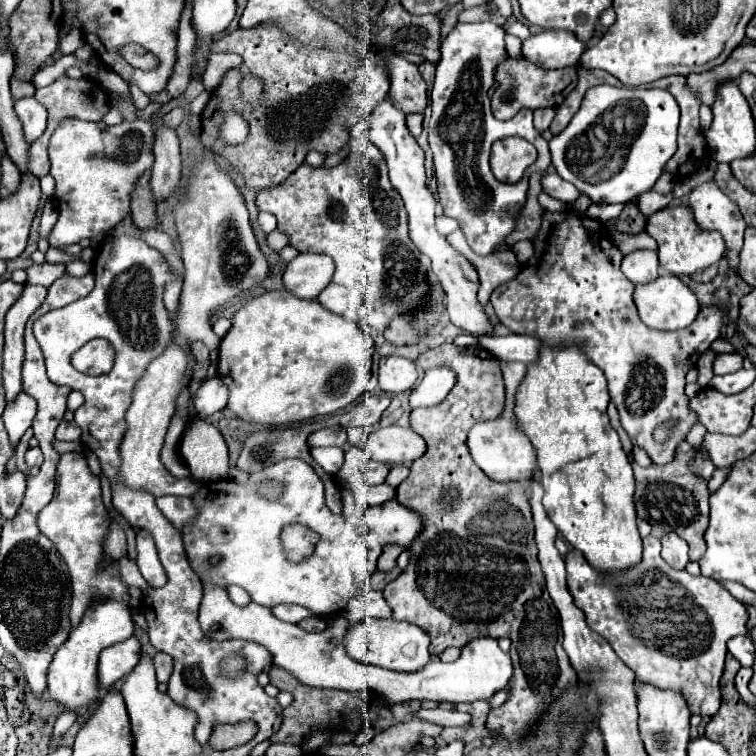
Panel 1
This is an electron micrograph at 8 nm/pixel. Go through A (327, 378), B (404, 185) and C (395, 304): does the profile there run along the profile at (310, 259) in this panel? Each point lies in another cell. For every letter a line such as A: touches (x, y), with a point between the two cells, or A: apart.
A: touches (298, 296)
B: apart
C: touches (325, 254)

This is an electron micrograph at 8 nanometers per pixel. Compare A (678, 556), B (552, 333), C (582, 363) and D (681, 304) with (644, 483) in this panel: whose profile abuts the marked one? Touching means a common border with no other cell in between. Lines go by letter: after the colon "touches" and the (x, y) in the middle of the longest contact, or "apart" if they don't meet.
A: touches (683, 540)
B: touches (674, 456)
C: touches (634, 489)
D: apart

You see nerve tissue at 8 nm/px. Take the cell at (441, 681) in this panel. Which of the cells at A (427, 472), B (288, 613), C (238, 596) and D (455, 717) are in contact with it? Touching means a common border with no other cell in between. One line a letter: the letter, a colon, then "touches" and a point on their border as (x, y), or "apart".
A: touches (479, 636)
B: touches (281, 619)
C: touches (233, 601)
D: touches (445, 705)

